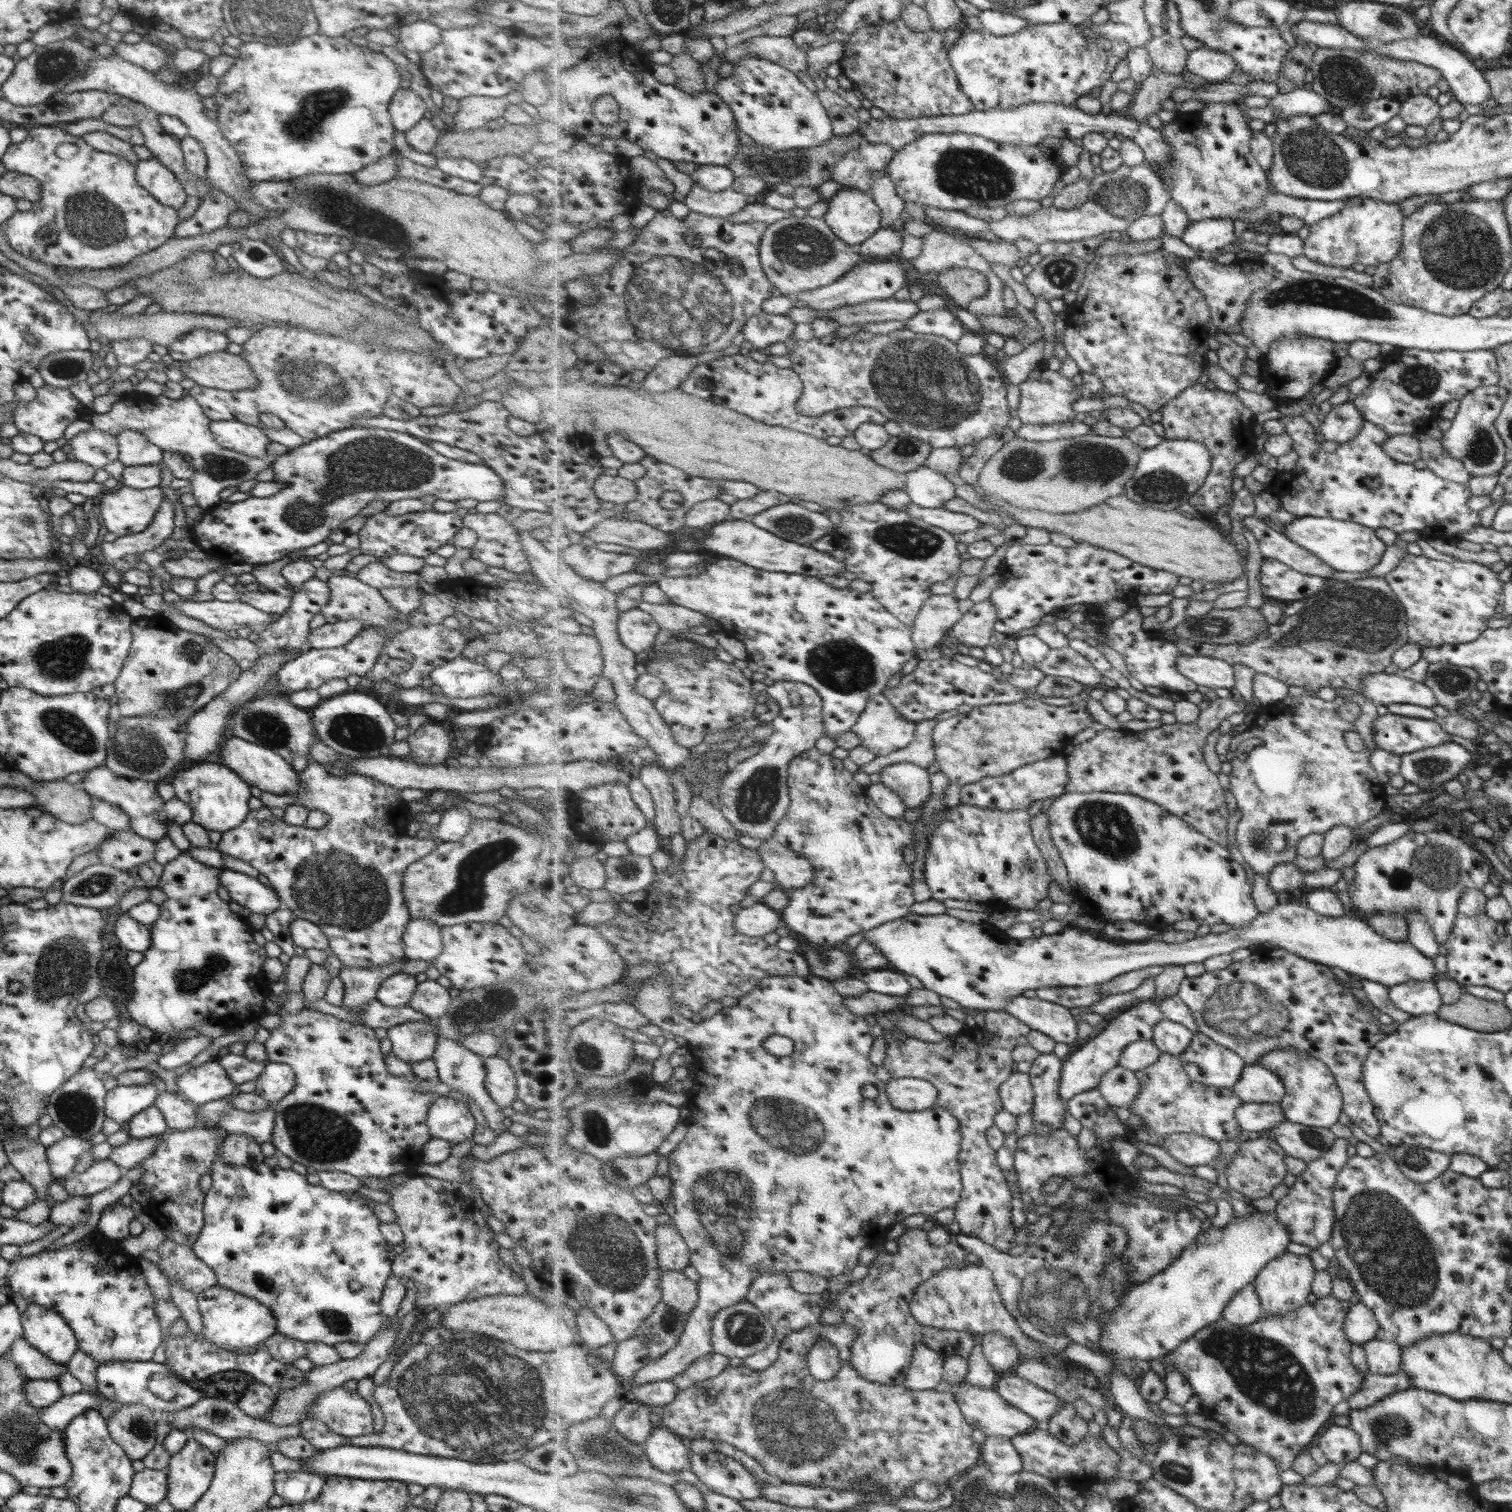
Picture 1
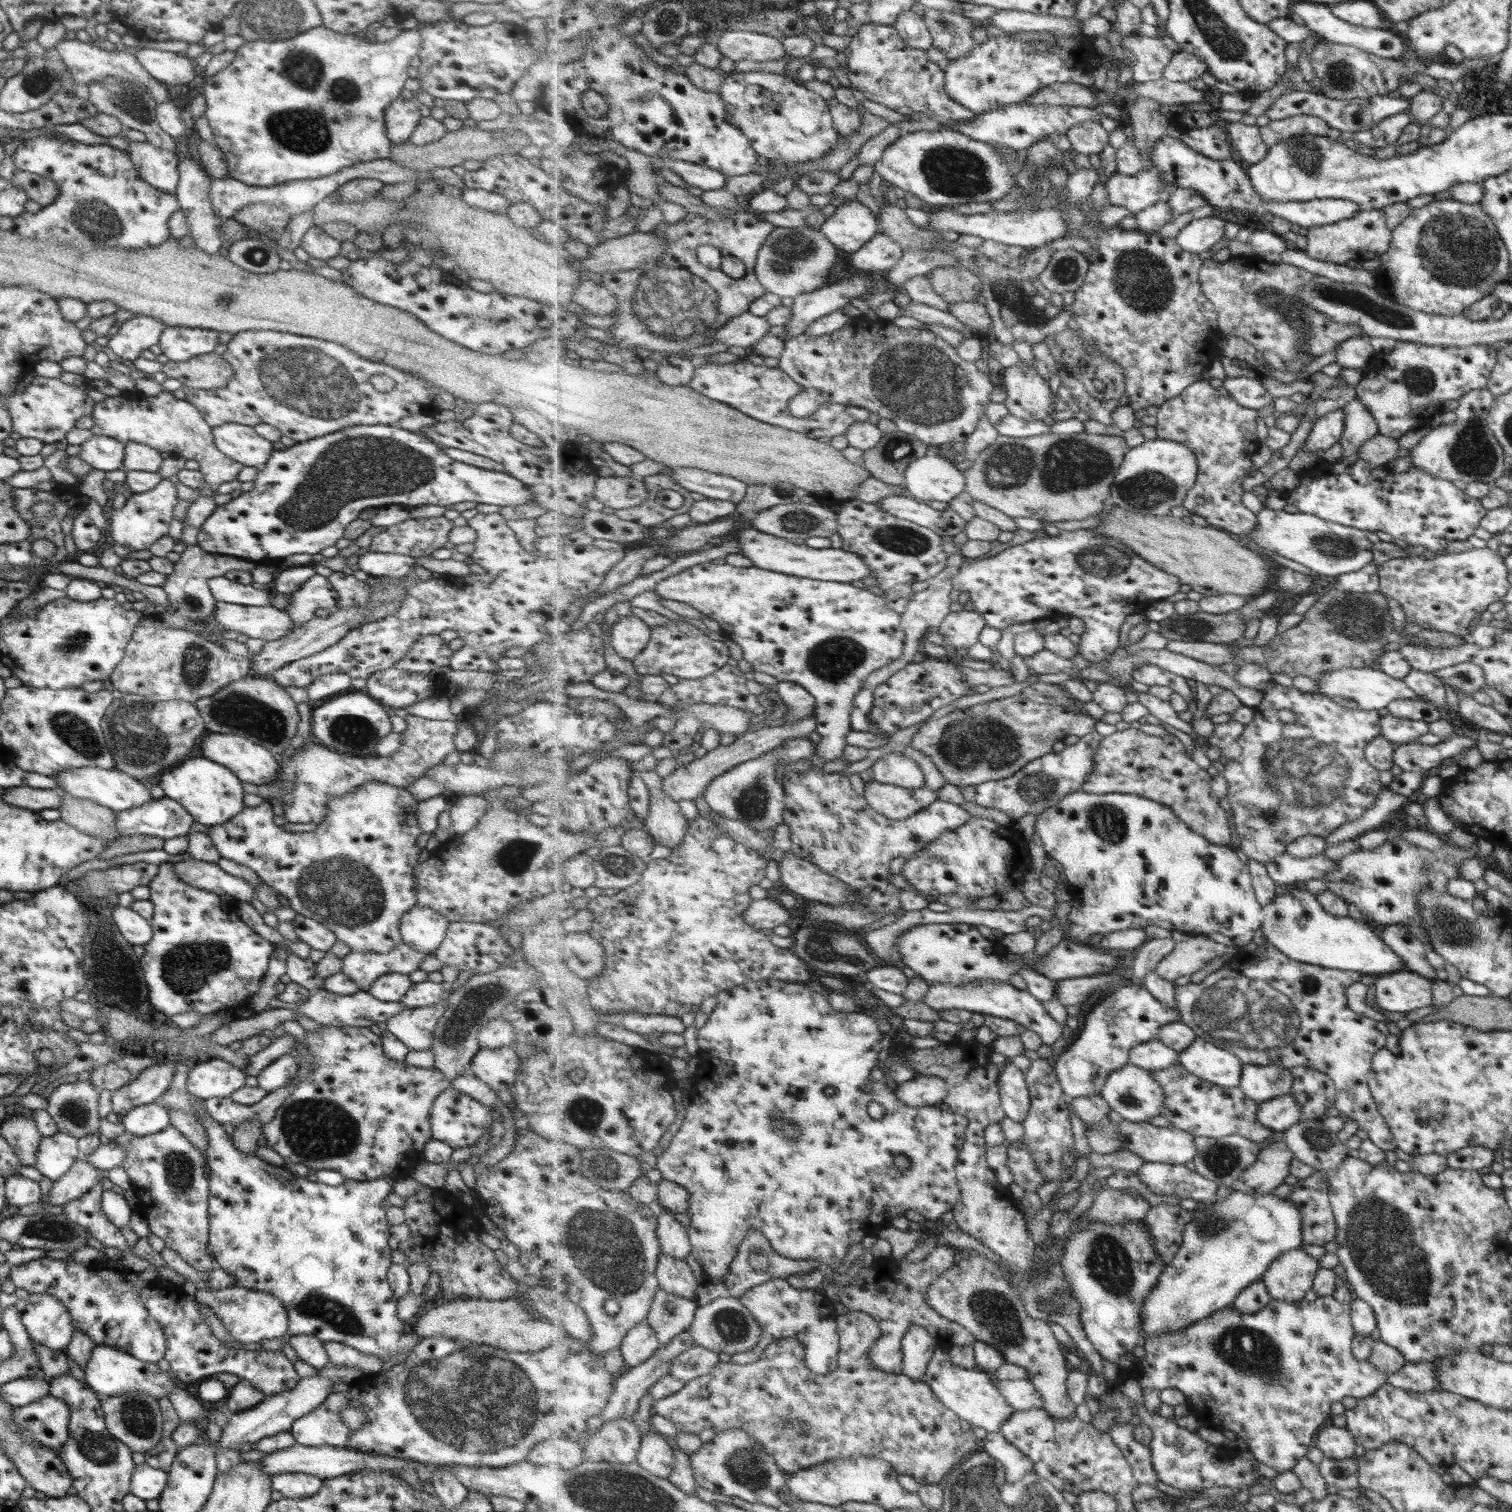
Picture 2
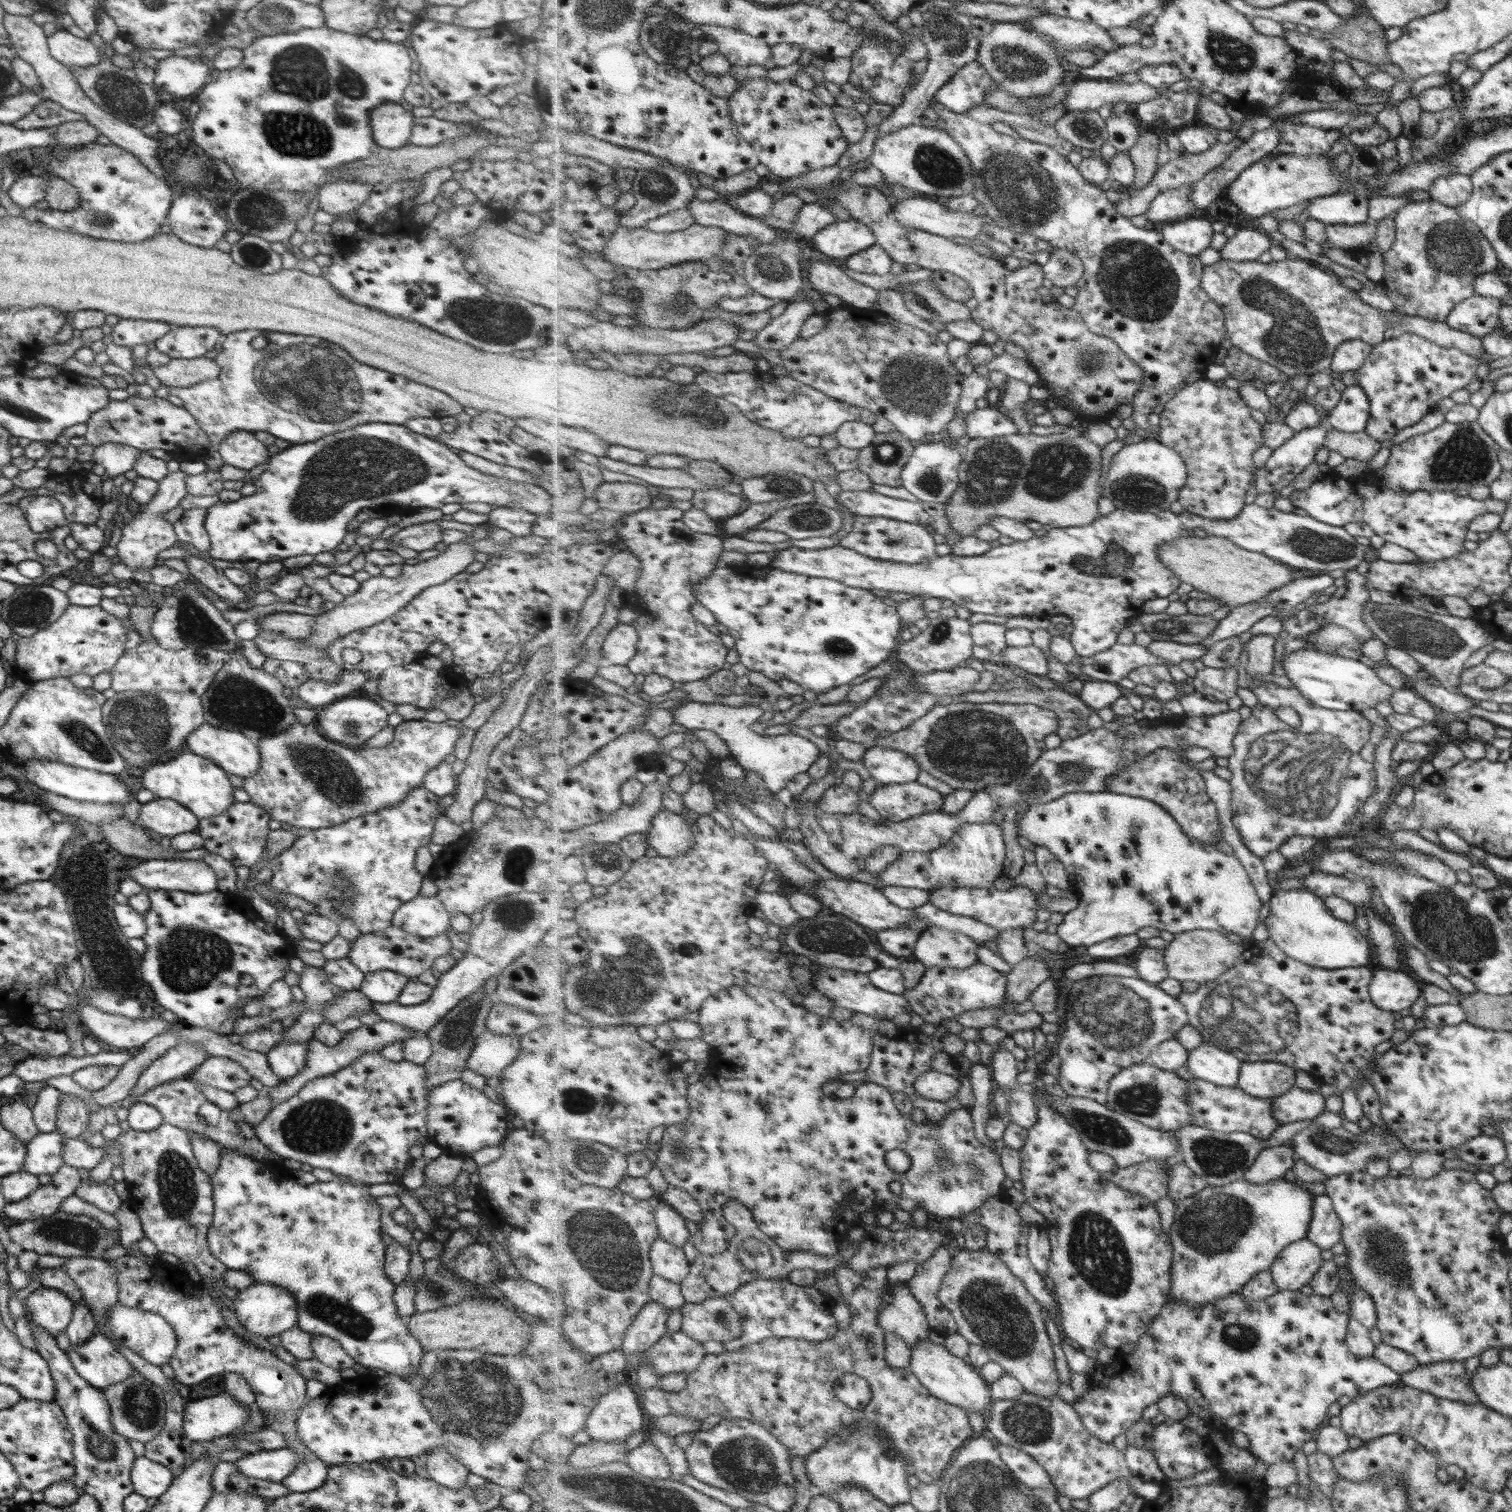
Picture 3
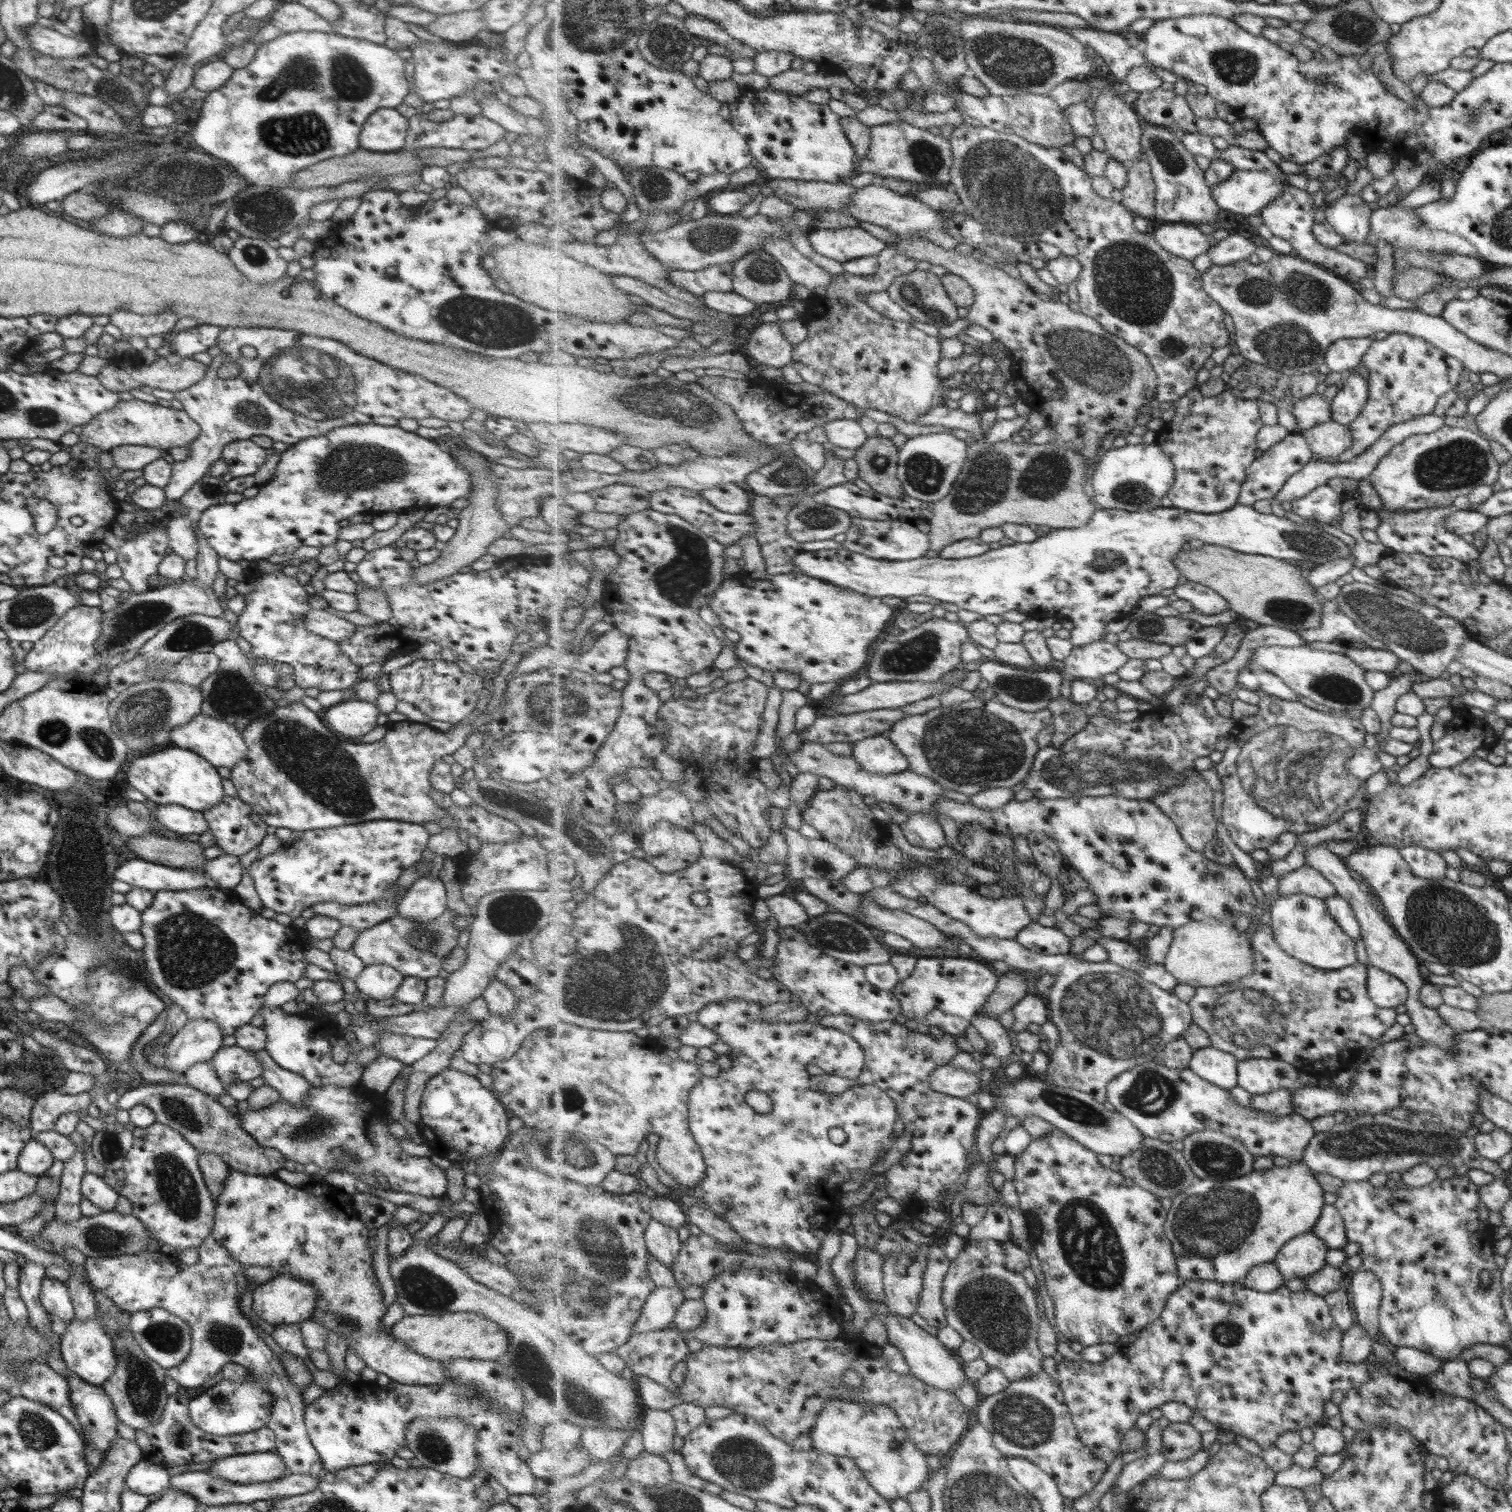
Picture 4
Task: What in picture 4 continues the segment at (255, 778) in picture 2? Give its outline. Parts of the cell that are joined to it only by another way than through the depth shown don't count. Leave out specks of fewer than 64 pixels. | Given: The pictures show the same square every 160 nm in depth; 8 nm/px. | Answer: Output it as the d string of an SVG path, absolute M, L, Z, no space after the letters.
M201 713L196 714L184 726L175 727L169 731L168 738L173 747L183 748L197 754L215 769L223 767L231 771L235 763L243 759L243 755L247 753L247 746L245 746L239 731L223 721L209 718Z

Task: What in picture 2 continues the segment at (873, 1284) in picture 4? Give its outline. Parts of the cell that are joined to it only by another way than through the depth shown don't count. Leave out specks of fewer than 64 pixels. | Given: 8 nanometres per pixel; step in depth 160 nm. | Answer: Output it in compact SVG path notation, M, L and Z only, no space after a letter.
M848 1312L845 1315L838 1315L838 1327L840 1337L840 1352L838 1367L829 1374L817 1374L811 1370L805 1361L805 1351L803 1344L795 1338L786 1337L783 1339L777 1339L763 1353L757 1362L751 1364L739 1364L732 1360L723 1362L719 1361L719 1364L715 1366L709 1374L700 1376L693 1380L687 1381L683 1390L668 1396L667 1398L661 1398L655 1400L652 1405L651 1413L659 1414L665 1418L669 1418L675 1423L678 1432L691 1432L696 1435L707 1428L711 1428L715 1434L723 1432L725 1429L742 1428L746 1430L759 1444L764 1446L764 1449L775 1457L775 1462L778 1463L779 1468L783 1472L798 1473L801 1470L807 1470L812 1466L825 1465L826 1462L835 1460L836 1458L858 1458L860 1456L874 1456L875 1458L881 1458L889 1461L894 1469L899 1474L907 1474L912 1476L919 1486L938 1484L941 1480L945 1479L945 1476L949 1475L949 1470L957 1468L960 1462L963 1462L977 1451L977 1438L973 1436L973 1425L970 1422L964 1421L958 1414L954 1413L954 1410L947 1408L936 1395L931 1386L925 1382L909 1378L907 1375L893 1374L887 1371L879 1370L874 1363L871 1362L871 1346L875 1346L875 1342L882 1338L882 1327L879 1326L878 1319L873 1318L866 1312Z

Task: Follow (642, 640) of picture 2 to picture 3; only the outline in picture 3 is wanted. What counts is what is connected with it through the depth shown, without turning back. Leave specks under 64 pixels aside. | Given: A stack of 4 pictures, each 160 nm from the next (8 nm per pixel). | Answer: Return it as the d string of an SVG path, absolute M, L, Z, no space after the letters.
M618 623L613 627L602 644L602 662L627 665L638 653L639 633L633 623Z

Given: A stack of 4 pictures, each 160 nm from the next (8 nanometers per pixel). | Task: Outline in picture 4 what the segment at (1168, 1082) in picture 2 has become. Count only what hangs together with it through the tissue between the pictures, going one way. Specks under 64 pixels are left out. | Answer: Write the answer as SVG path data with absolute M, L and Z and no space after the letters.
M1236 1086L1231 1091L1241 1106L1251 1106L1274 1116L1287 1116L1294 1113L1294 1094L1289 1089L1281 1089L1269 1094L1253 1094Z

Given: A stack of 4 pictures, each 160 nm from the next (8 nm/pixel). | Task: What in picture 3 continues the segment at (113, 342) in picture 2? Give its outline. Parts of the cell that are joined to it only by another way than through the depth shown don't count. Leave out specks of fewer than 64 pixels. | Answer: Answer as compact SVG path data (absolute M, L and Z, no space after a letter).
M120 319L111 328L112 343L125 348L133 348L137 344L149 344L169 332L173 326L165 322L147 321L146 319Z

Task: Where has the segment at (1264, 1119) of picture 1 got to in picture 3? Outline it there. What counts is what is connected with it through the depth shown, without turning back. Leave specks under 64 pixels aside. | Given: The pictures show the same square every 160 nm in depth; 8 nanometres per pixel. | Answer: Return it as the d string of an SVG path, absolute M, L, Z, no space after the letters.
M1294 1086L1289 1092L1271 1100L1274 1103L1274 1117L1279 1122L1313 1120L1325 1111L1325 1096L1318 1090L1303 1090Z

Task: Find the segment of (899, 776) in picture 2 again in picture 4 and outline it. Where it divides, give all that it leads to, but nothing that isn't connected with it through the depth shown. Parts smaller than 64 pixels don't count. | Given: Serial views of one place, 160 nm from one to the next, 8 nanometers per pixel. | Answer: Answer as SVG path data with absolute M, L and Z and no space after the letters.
M886 734L852 743L853 757L864 770L879 775L893 775L907 771L907 758L895 747Z

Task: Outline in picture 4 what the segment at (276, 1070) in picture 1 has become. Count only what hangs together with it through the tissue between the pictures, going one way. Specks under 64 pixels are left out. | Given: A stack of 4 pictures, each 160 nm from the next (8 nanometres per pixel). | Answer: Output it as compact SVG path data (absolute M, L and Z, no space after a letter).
M279 1007L261 1009L263 1017L261 1028L267 1037L264 1049L279 1068L302 1076L311 1087L325 1085L350 1087L366 1077L364 1069L356 1062L347 1060L339 1064L332 1061L329 1038L341 1034L341 1031L330 1020L325 1017L307 1017L304 1014L287 1015Z

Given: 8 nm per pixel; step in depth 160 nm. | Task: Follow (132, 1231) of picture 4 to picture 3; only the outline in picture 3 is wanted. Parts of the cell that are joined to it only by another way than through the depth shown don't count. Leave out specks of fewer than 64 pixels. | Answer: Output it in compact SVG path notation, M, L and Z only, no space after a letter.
M60 1211L49 1217L37 1218L33 1221L23 1220L6 1224L7 1234L11 1239L11 1247L20 1251L33 1251L39 1254L51 1254L63 1258L99 1258L103 1253L118 1244L118 1234L106 1230L98 1221L79 1214L67 1214Z

